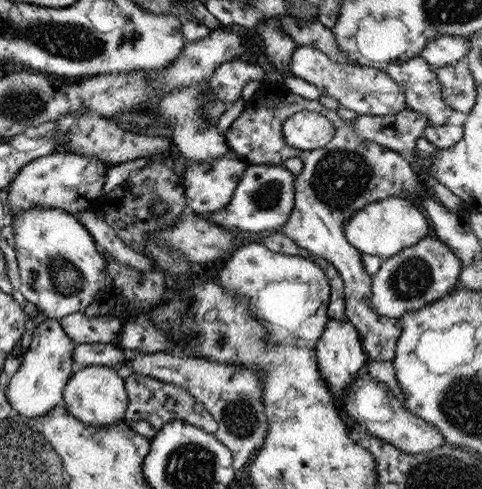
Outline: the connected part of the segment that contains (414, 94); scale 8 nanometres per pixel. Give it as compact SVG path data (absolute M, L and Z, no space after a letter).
M423 57L394 60L383 71L395 81L409 109L426 116L429 125L445 125L454 110L445 104L434 70Z

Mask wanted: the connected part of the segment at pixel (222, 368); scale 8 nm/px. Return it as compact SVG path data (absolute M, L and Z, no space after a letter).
M157 352L132 353L129 360L125 362L125 367L131 369L131 373L145 374L157 381L179 386L201 403L216 423L214 437L231 453L234 471L246 466L245 463L250 463L253 450L260 448L265 440L267 421L263 414L259 372L255 368Z

